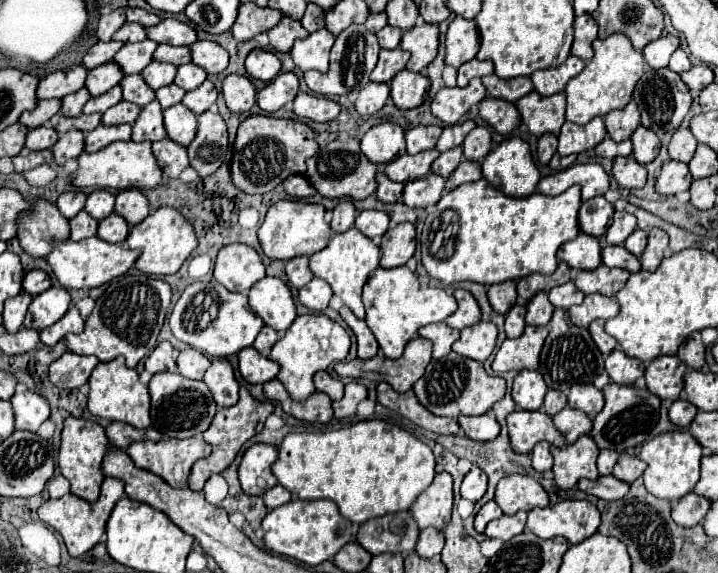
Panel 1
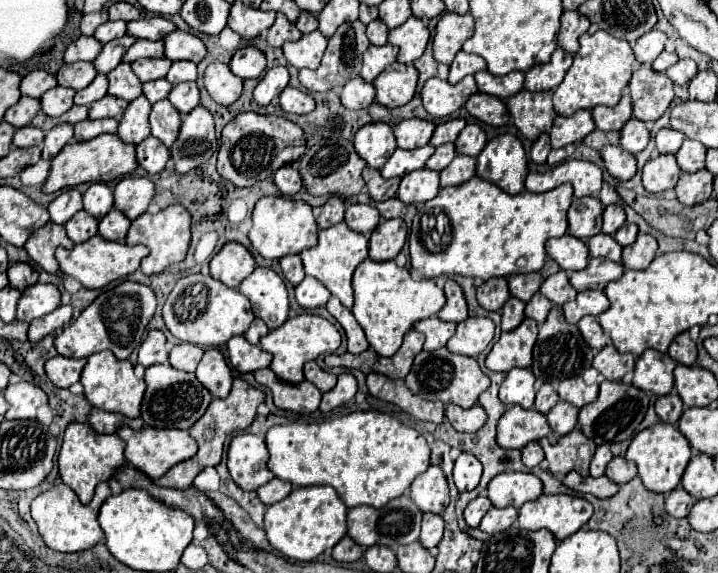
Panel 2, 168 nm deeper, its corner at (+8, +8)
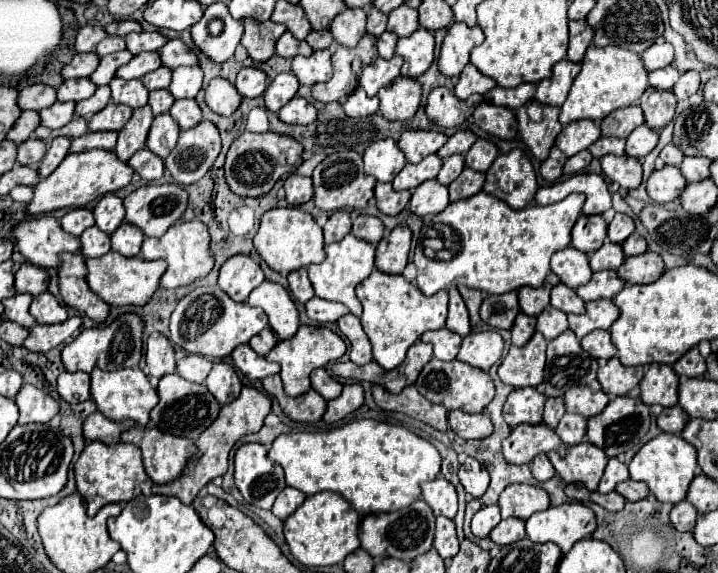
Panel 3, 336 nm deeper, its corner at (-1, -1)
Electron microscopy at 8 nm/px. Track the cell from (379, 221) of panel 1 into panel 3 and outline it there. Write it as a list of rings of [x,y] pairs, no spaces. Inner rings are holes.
[[[357,215],[355,221],[353,221],[353,235],[363,239],[363,241],[369,241],[369,243],[379,243],[381,237],[383,237],[383,223],[377,219],[377,217],[371,217],[371,215]]]

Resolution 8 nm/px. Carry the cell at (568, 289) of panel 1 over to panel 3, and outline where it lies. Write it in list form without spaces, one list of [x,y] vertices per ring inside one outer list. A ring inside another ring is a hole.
[[[563,283],[551,291],[551,305],[563,313],[585,313],[585,301],[579,299],[579,295]]]

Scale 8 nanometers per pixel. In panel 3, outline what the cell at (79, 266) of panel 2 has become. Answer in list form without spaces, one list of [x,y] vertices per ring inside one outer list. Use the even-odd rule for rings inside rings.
[[[109,251],[97,259],[87,259],[87,283],[89,289],[101,297],[107,305],[143,305],[159,287],[161,273],[165,273],[165,261],[147,261],[141,257],[125,257],[117,251]]]

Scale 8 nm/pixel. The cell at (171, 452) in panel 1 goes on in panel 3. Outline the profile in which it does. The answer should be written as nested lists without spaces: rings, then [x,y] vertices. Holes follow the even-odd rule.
[[[133,427],[133,429],[129,429],[121,435],[121,441],[123,443],[133,443],[143,451],[143,467],[145,467],[145,473],[149,475],[149,479],[153,483],[169,483],[169,481],[179,479],[183,475],[187,463],[197,453],[195,443],[189,441],[187,437],[175,437],[175,435],[169,435],[169,433],[161,433],[157,427],[147,429],[147,431],[139,429],[139,427]]]

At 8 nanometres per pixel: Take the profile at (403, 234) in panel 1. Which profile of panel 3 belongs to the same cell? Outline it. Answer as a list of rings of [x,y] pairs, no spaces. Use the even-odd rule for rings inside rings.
[[[407,225],[395,227],[385,235],[375,253],[375,267],[385,273],[403,273],[411,249],[411,229]]]

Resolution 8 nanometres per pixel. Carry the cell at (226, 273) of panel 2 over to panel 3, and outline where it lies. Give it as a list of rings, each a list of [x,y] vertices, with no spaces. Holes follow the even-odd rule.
[[[233,255],[219,271],[219,287],[235,301],[247,301],[249,293],[263,281],[261,267],[249,255]]]

